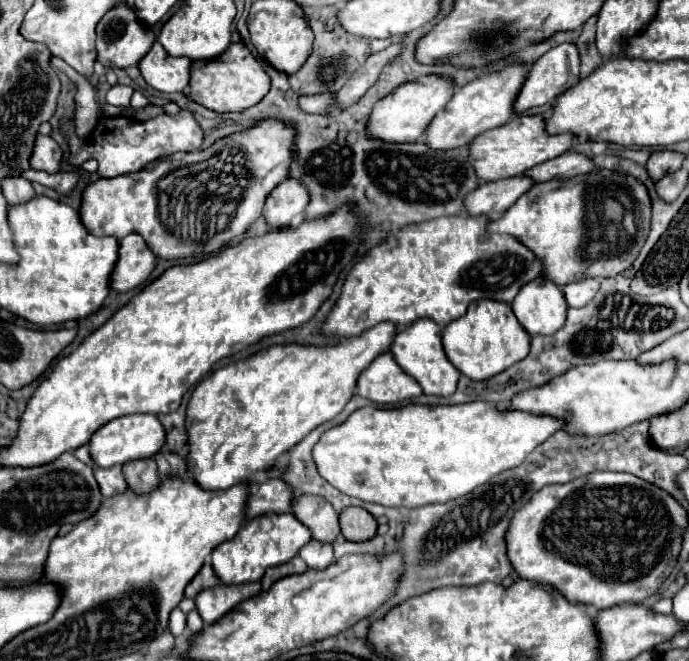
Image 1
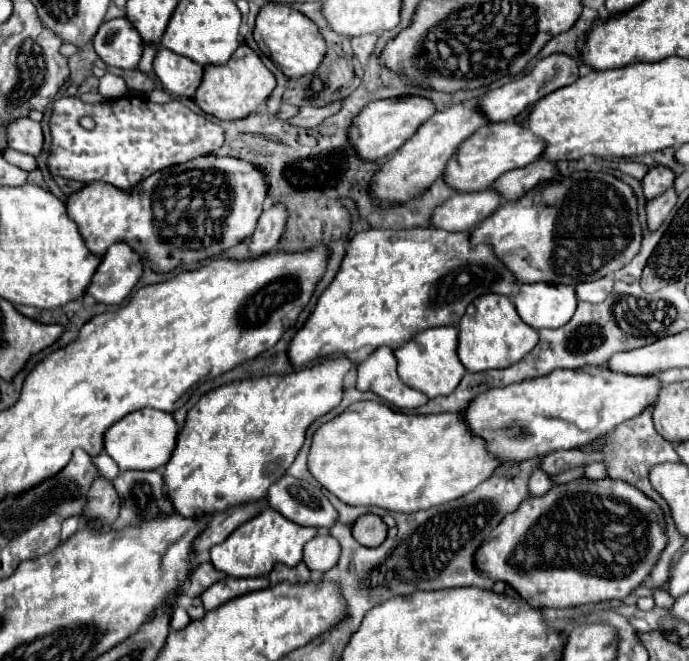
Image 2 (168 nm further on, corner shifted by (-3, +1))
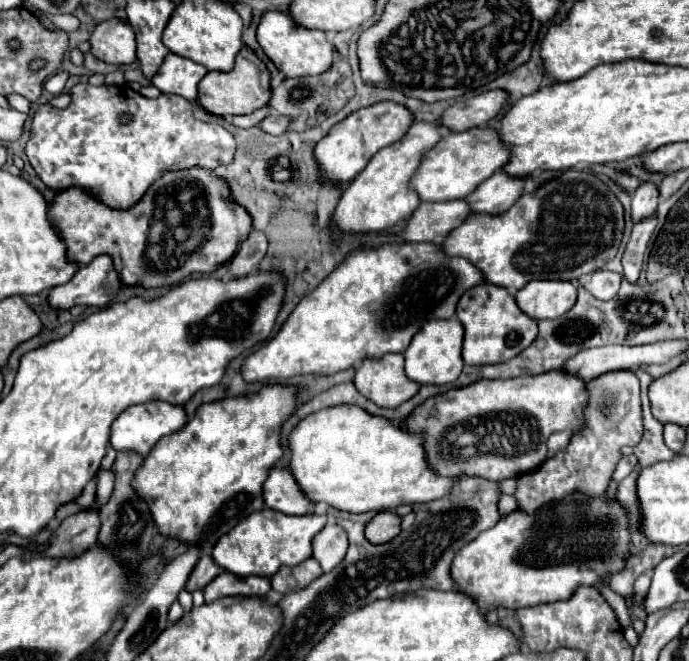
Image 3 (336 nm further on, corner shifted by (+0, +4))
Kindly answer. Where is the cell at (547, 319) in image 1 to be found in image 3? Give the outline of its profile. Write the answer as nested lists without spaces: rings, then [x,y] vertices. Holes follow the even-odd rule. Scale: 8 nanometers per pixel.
[[[532,280],[516,292],[516,304],[534,320],[558,318],[576,304],[576,286],[560,280]]]

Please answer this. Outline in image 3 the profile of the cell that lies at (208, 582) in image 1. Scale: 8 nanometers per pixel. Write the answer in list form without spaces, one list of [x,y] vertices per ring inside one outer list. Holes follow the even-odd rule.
[[[202,554],[196,568],[192,570],[188,582],[186,582],[186,590],[194,592],[194,590],[202,590],[210,580],[214,580],[214,576],[218,576],[222,572],[222,568],[218,568],[218,564],[214,564],[212,556]]]

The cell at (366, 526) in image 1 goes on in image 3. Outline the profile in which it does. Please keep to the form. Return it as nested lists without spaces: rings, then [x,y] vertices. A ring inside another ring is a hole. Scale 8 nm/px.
[[[378,512],[368,524],[366,524],[366,538],[372,544],[386,544],[388,540],[392,540],[394,536],[398,536],[400,530],[400,516],[396,516],[394,512]]]

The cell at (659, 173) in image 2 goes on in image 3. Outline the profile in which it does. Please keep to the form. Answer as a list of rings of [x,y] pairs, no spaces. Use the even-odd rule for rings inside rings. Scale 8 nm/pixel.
[[[642,182],[634,196],[632,196],[632,220],[642,220],[646,216],[652,216],[658,208],[658,186],[654,182]]]

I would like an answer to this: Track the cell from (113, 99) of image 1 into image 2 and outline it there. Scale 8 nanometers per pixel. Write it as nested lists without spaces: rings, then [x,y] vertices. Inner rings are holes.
[[[105,73],[99,79],[99,93],[105,99],[119,99],[119,97],[127,95],[127,85],[125,85],[125,81],[121,77],[117,77],[113,73]]]

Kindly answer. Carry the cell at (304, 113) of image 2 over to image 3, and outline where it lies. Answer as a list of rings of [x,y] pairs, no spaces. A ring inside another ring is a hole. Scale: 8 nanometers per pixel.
[[[270,114],[266,120],[262,120],[260,128],[268,134],[282,134],[288,130],[290,126],[290,116],[282,116],[282,114]]]

